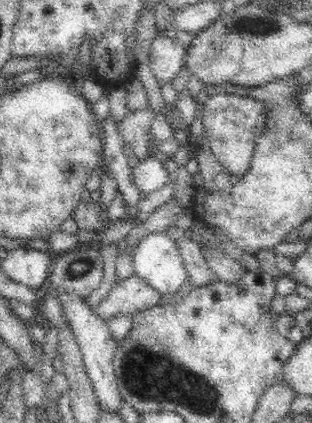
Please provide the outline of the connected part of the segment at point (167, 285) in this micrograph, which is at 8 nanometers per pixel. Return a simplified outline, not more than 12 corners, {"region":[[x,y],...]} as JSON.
{"region":[[149,233],[131,250],[135,274],[160,298],[188,274],[175,241]]}

